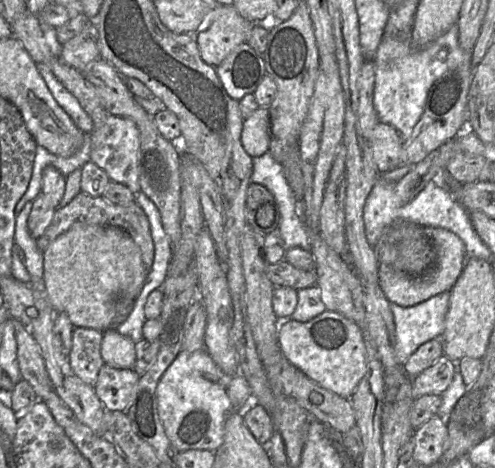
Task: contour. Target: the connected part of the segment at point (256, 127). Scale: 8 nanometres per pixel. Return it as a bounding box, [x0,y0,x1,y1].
[241,108,269,158]

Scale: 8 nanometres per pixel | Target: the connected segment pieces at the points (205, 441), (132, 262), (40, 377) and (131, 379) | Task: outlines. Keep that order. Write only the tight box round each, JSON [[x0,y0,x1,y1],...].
[[156,347,250,452],[42,221,147,331],[12,319,53,399],[93,364,140,411]]

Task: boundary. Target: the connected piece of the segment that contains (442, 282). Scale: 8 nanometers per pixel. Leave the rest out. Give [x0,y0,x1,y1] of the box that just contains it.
[379,227,466,307]

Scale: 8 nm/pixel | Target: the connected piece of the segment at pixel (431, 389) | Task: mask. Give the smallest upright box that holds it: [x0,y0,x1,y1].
[412,354,456,398]

